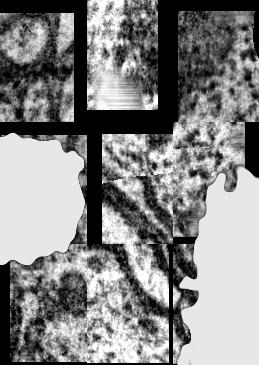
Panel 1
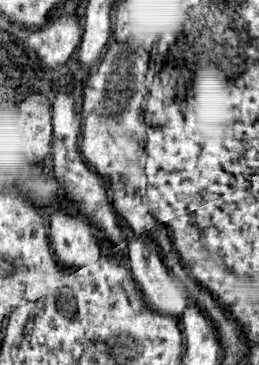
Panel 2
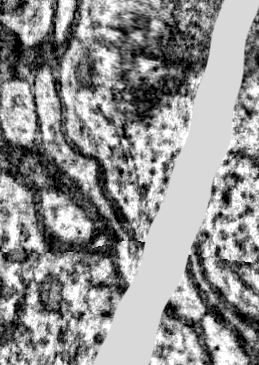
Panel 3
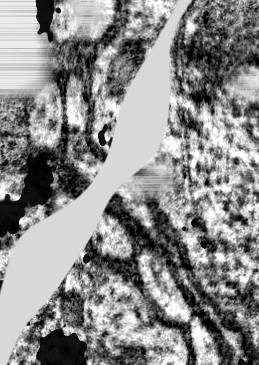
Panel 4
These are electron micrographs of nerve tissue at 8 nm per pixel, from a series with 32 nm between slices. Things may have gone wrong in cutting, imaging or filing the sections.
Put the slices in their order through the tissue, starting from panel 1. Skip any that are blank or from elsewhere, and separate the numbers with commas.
1, 3, 4, 2

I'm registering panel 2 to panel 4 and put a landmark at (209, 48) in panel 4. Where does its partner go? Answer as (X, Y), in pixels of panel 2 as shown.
(185, 58)

